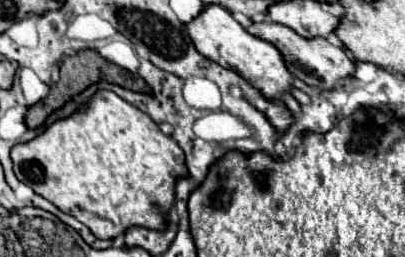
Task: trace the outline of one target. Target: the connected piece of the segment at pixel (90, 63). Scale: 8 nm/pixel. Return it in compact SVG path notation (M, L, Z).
M83 50L83 52L77 52L75 56L67 56L67 58L61 62L59 82L51 84L47 98L43 98L39 104L35 104L35 106L31 106L31 108L27 110L27 114L25 114L25 124L27 124L27 128L39 128L39 126L45 122L45 118L47 118L53 110L61 108L61 106L63 106L65 102L69 102L75 94L79 94L79 92L85 90L89 84L99 82L99 80L107 80L107 82L119 84L119 86L129 88L129 90L147 92L147 84L145 84L145 80L143 80L139 74L127 72L127 70L123 70L123 68L111 64L109 60L105 60L105 58L103 58L99 52L95 52L95 50Z

